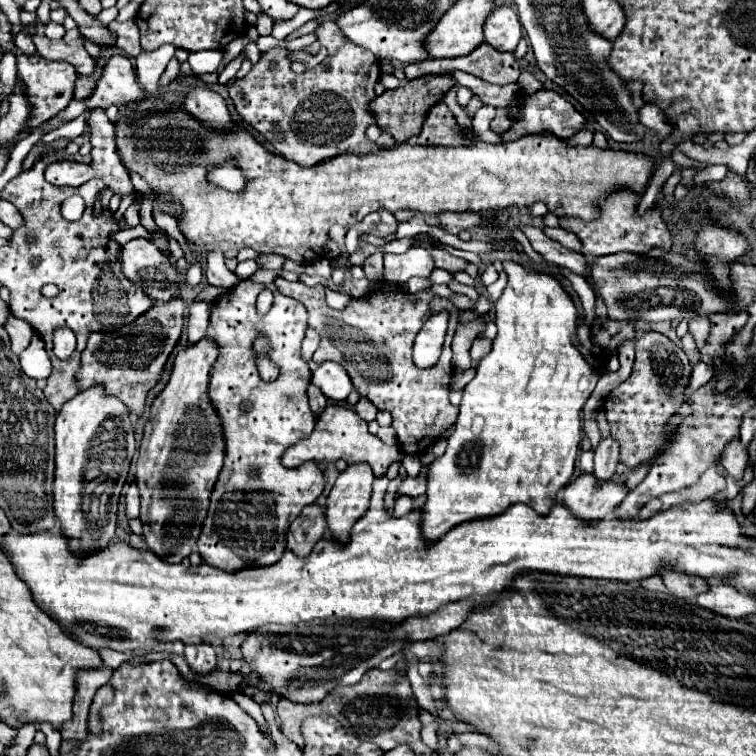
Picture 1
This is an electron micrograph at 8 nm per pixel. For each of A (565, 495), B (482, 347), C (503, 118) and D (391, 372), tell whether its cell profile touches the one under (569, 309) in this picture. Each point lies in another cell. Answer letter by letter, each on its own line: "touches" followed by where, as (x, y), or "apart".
A: touches (560, 488)
B: touches (487, 353)
C: apart
D: touches (455, 419)

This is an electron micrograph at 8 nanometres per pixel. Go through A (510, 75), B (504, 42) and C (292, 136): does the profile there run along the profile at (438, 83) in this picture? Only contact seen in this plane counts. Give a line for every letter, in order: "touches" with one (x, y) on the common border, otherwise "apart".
A: touches (430, 74)
B: apart
C: touches (369, 110)

